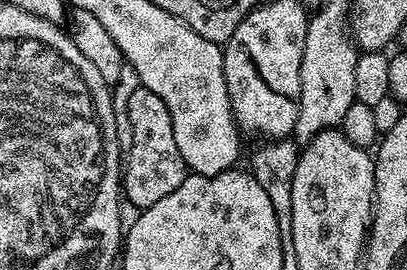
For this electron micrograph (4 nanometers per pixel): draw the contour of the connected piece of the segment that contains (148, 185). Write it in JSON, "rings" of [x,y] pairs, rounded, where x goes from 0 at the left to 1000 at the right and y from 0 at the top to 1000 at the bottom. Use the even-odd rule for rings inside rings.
{"rings":[[[351,319],[329,333],[317,378],[317,437],[322,544],[300,607],[300,726],[312,752],[351,778],[437,704],[457,626],[447,570],[437,570],[437,526],[428,526],[418,407],[408,407],[408,378],[398,378],[388,348]]]}

